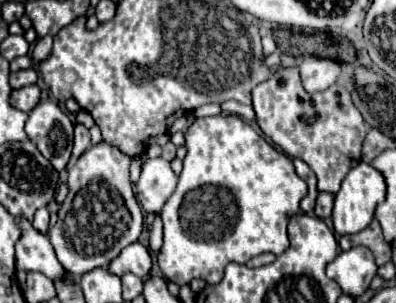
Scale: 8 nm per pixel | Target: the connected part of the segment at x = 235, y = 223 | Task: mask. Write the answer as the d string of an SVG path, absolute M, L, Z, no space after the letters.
M236 114L198 118L186 130L184 138L188 150L184 170L176 192L162 208L164 244L158 252L158 266L162 274L176 284L188 284L194 278L204 278L208 284L216 284L228 262L246 264L250 258L264 252L272 252L276 256L282 254L288 248L288 220L300 210L300 200L308 192L306 182L298 178L292 160L268 144Z

